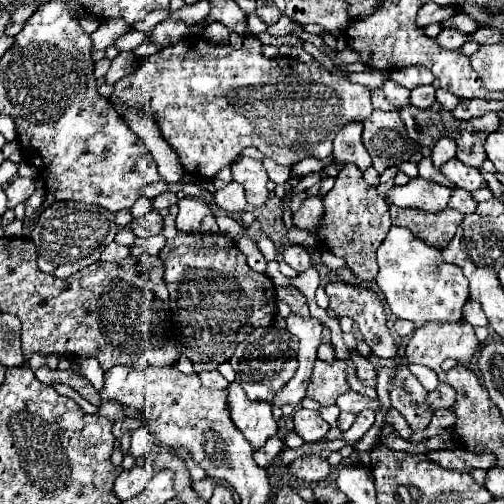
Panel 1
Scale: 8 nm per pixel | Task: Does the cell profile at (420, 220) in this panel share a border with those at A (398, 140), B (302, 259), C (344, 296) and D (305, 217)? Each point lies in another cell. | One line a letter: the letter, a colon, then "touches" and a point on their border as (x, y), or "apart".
A: apart
B: apart
C: apart
D: apart

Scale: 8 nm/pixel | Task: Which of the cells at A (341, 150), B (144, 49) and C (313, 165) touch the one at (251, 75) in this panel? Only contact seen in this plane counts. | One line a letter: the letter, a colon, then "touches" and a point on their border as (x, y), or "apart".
A: touches (340, 129)
B: touches (152, 54)
C: touches (309, 157)

